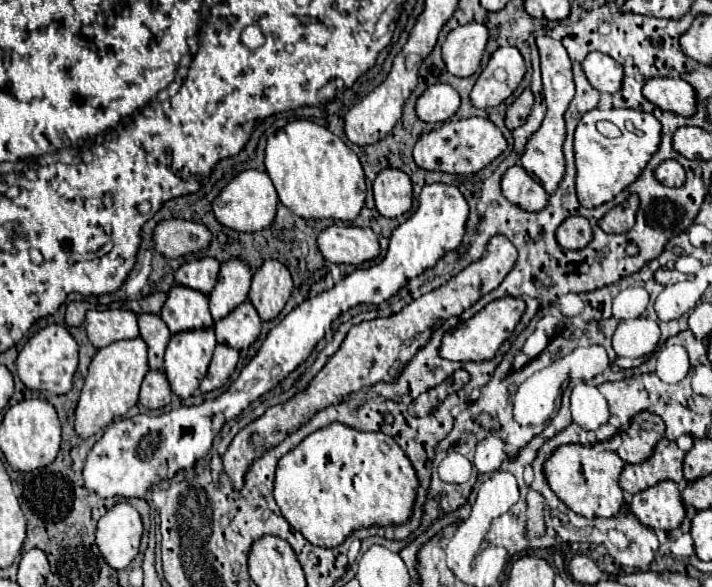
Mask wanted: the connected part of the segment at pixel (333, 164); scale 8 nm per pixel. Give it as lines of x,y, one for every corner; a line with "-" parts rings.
294,119
268,137
266,173
270,175
280,201
304,219
352,221
366,199
366,177
358,155
332,131
306,119

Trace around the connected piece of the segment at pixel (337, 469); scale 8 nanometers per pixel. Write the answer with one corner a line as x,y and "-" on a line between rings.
332,423
310,433
278,461
274,477
274,499
282,511
282,517
312,545
336,547
360,527
404,523
412,515
416,487
416,471
392,437
376,431
358,431
344,423

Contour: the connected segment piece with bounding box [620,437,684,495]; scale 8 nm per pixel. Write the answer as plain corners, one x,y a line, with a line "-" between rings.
662,437
658,441
656,449
652,451
652,457
648,457
644,463
624,465
624,469
620,473
620,487
626,493
634,495
664,479
682,483
682,479
684,479
682,459
684,459
684,451
680,451
674,441

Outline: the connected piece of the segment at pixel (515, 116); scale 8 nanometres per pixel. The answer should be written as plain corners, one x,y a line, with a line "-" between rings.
524,89
522,95
514,99
514,103
506,111
506,127
510,131
516,129
516,127
520,127
526,121
528,113
532,109
532,103
534,103
534,95
532,95
530,89

